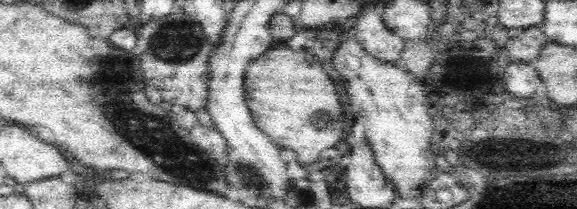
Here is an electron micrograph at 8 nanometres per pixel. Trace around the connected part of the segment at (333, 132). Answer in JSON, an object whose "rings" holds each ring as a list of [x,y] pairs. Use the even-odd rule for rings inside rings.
{"rings":[[[282,44],[264,51],[244,73],[247,107],[256,120],[255,125],[274,144],[294,150],[299,164],[320,160],[323,150],[336,146],[342,136],[346,137],[342,134],[345,128],[342,120],[346,114],[342,112],[335,81],[326,76],[318,58],[310,52],[299,53]]]}

